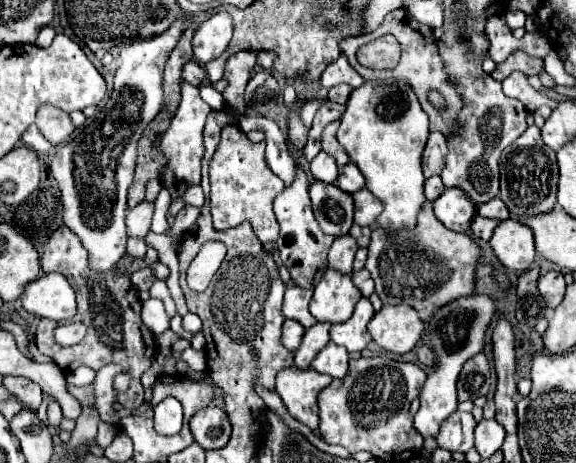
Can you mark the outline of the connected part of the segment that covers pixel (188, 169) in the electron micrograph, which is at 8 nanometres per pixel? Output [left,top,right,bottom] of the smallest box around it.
[159,82,211,202]

